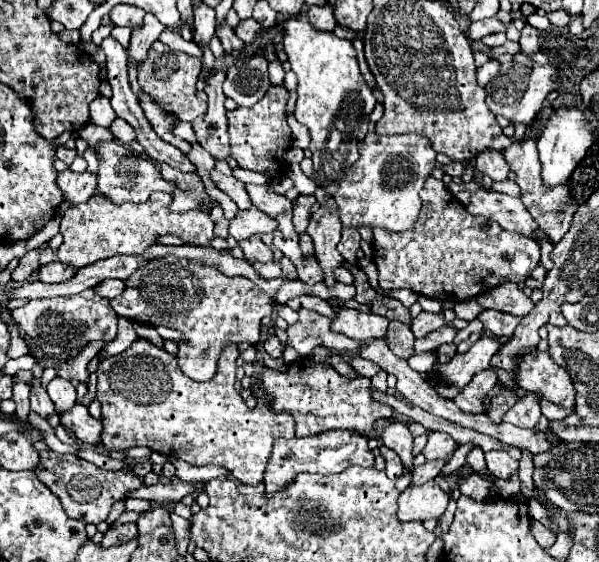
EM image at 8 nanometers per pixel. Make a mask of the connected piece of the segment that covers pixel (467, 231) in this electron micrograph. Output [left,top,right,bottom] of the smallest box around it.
[373,178,539,302]

